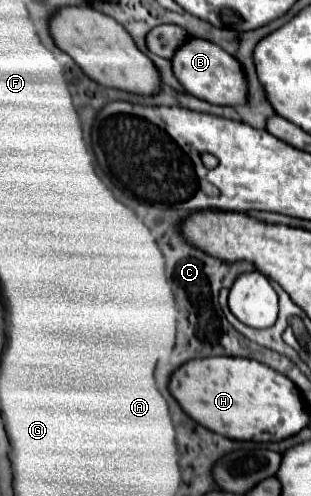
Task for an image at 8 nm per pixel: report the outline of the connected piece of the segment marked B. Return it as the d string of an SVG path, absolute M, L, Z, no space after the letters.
M190 35L176 49L172 57L172 71L176 79L182 83L182 87L190 95L196 95L198 99L204 99L216 105L232 105L232 107L246 101L246 77L242 73L240 63L212 41Z

